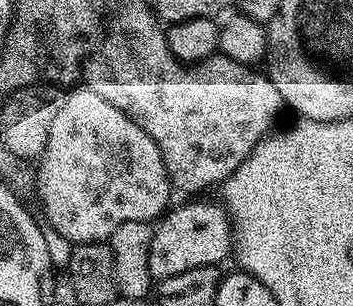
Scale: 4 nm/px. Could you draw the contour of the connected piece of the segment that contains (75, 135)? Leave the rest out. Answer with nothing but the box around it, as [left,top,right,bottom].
[34,85,174,244]

